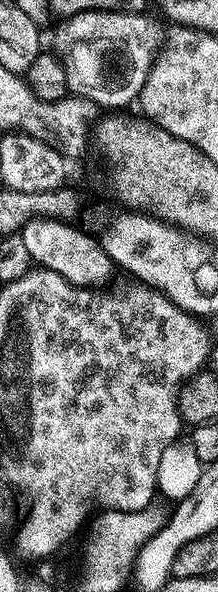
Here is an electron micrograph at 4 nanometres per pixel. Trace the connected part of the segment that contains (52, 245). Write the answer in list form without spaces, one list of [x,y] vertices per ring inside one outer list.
[[[35,218],[29,220],[18,234],[37,268],[58,273],[76,287],[97,288],[114,272],[112,259],[102,249],[99,238],[92,236],[91,239],[86,232],[72,226],[76,225],[63,219]]]

